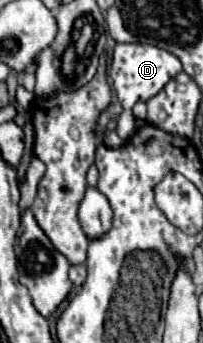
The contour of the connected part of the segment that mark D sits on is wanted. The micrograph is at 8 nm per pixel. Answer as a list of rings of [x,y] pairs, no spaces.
[[[118,43],[112,55],[112,65],[110,65],[110,77],[112,85],[116,89],[116,95],[124,107],[124,113],[118,117],[118,129],[116,133],[122,139],[128,139],[130,133],[134,133],[134,119],[132,119],[132,107],[136,101],[148,101],[154,97],[174,75],[182,71],[180,59],[176,55],[148,45],[148,43]]]

